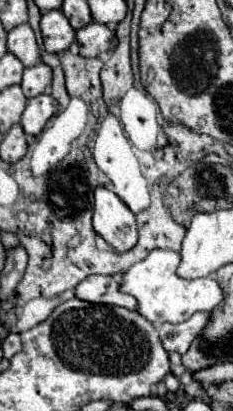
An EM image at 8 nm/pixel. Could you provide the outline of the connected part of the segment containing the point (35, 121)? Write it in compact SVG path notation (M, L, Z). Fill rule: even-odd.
M39 94L39 96L31 98L21 116L21 126L23 126L25 134L37 136L45 128L47 120L57 112L57 108L59 108L57 100L49 94Z

